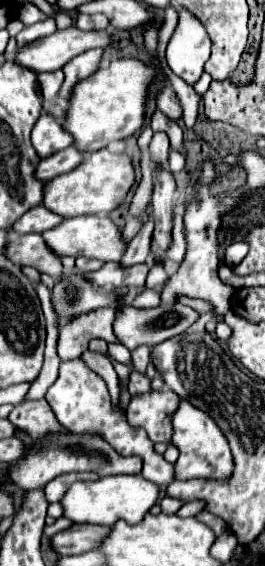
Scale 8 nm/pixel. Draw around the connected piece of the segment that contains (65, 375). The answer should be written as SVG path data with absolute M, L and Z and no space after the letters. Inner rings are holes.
M82 358L62 362L60 364L60 374L58 374L56 382L48 388L46 402L52 406L58 422L66 430L70 430L70 432L98 434L120 456L132 456L132 454L134 456L142 456L144 458L144 468L142 468L142 476L144 478L148 478L150 482L156 482L158 486L172 484L176 480L174 466L168 464L164 460L164 456L154 452L154 442L148 438L144 428L130 426L128 420L126 420L126 414L112 408L112 400L110 400L110 392L106 388L106 382L96 372L92 372L88 366L84 366L84 364L86 362Z

